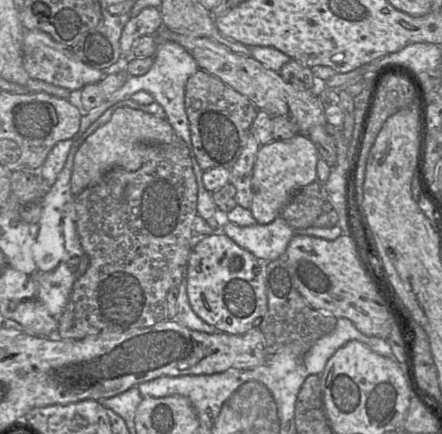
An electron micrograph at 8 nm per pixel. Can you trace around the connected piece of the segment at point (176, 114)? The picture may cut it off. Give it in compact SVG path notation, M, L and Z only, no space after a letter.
M159 41L153 65L142 76L128 76L124 85L115 92L109 100L115 104L119 101L131 99L139 91L149 93L160 106L163 107L167 122L173 127L189 150L193 150L189 121L185 110L185 87L188 79L199 70L195 59L180 44L172 41Z

